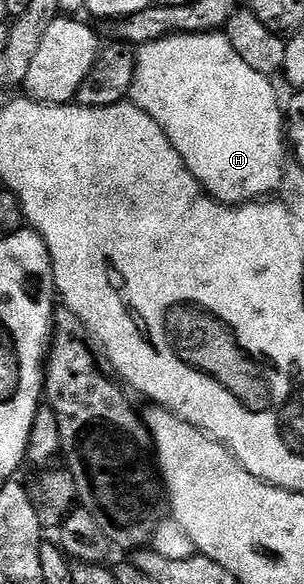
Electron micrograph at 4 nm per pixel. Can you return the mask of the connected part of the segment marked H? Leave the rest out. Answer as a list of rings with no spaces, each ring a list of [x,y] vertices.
[[[220,32],[178,34],[139,45],[130,100],[162,126],[166,138],[208,195],[219,204],[246,204],[271,197],[284,176],[286,116],[272,83],[269,77],[246,66],[227,35]]]

